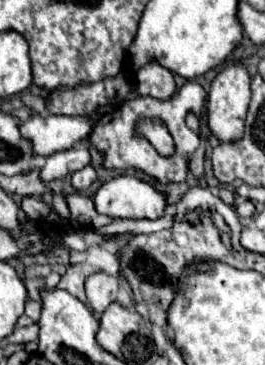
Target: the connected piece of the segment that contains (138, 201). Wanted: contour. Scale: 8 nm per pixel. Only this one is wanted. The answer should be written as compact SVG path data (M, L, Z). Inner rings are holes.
M121 174L105 182L97 190L93 202L101 214L135 220L157 220L167 208L167 196L163 192L129 174Z

